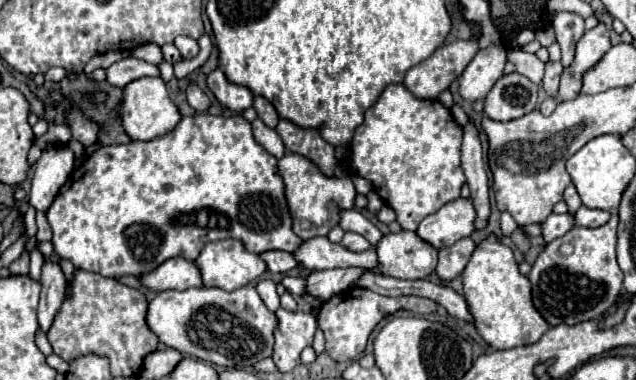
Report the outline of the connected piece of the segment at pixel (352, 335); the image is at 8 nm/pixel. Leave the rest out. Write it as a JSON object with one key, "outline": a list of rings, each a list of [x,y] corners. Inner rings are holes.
{"outline":[[[351,288],[351,290],[345,290],[345,292],[333,296],[331,300],[323,302],[323,306],[317,314],[317,326],[325,334],[325,352],[337,362],[347,362],[347,360],[361,356],[371,330],[383,318],[387,318],[387,316],[391,316],[399,310],[407,310],[407,312],[425,316],[425,314],[435,312],[435,308],[437,308],[437,304],[433,300],[421,298],[421,296],[389,298],[389,296],[379,296],[377,292],[371,292],[371,290],[365,290],[365,288]]]}

